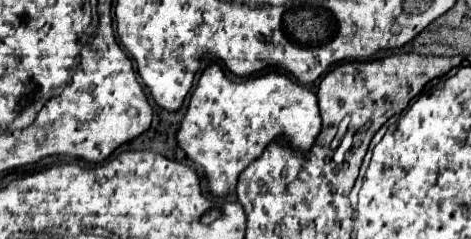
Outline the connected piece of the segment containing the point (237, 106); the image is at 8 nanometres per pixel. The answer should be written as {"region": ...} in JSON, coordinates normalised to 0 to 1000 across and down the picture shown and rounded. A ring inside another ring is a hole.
{"region":[[[461,264],[435,280],[423,347],[401,414],[401,456],[376,548],[376,607],[397,657],[435,707],[439,791],[452,824],[473,833],[499,799],[507,724],[558,623],[588,582],[605,573],[609,598],[635,640],[652,649],[682,548],[682,490],[673,456],[673,397],[622,339],[622,322],[567,297],[512,339],[486,331]]]}

